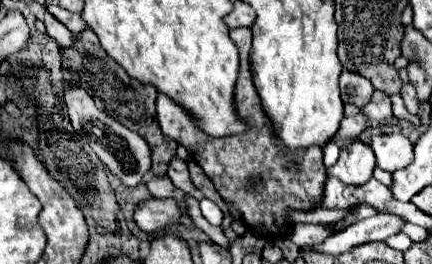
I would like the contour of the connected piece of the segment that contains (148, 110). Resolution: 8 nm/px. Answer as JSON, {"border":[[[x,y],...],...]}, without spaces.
{"border":[[[85,29],[83,33],[75,35],[75,41],[71,47],[61,47],[61,69],[63,69],[65,81],[75,83],[75,87],[85,89],[101,111],[105,111],[107,115],[123,123],[127,129],[147,139],[147,143],[151,145],[151,157],[153,157],[151,171],[155,175],[165,175],[171,157],[175,157],[177,143],[165,137],[159,129],[157,115],[155,115],[157,89],[153,85],[143,85],[137,79],[129,77],[127,71],[103,51],[97,35],[91,29]]]}

